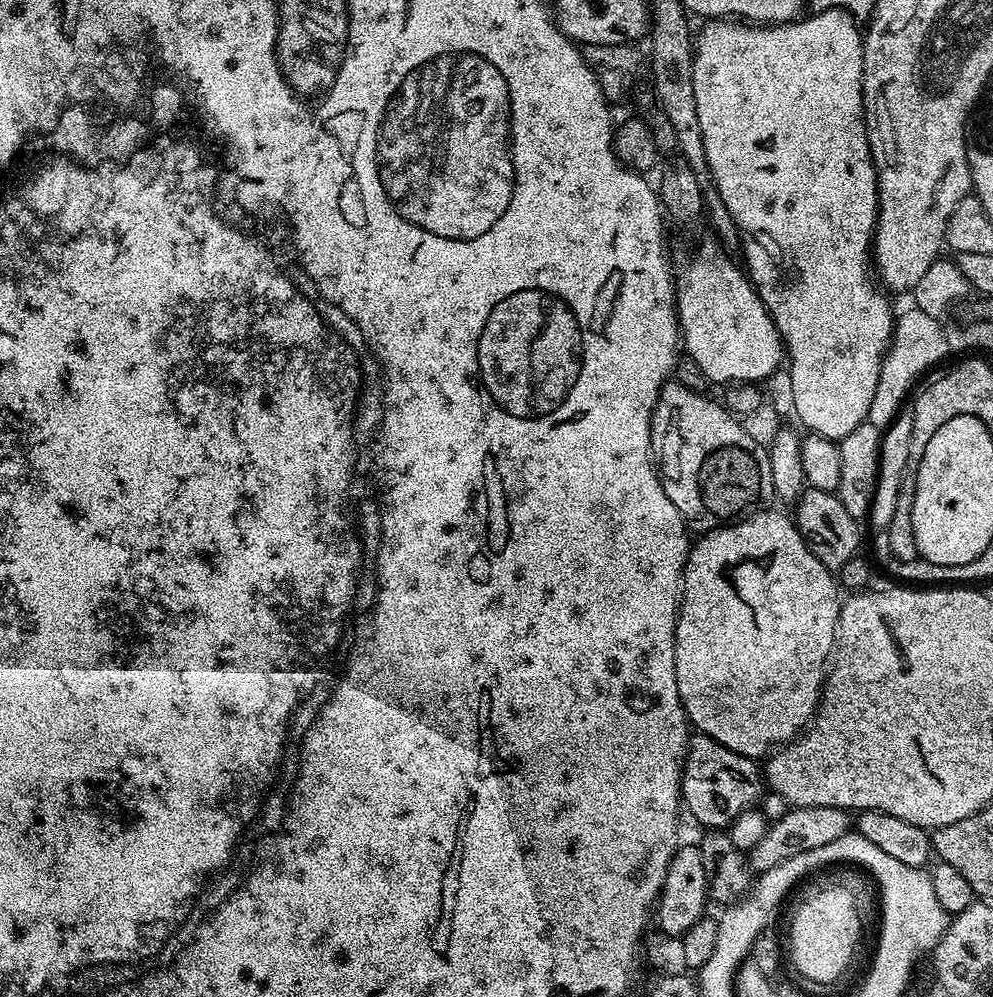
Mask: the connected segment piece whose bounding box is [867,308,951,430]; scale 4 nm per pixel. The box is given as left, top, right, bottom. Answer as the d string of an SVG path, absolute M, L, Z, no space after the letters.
M910 308L901 317L900 315L897 317L893 327L892 343L885 352L878 387L874 392L874 401L868 411L867 421L874 427L887 429L896 419L907 396L913 391L912 386L919 376L946 354L949 355L951 351L949 333L941 324L939 319L917 308Z

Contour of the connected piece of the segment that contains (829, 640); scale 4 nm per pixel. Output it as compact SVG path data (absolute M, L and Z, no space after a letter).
M755 512L703 533L699 537L700 541L697 544L695 541L689 547L676 617L674 666L678 678L678 694L689 725L699 735L714 738L714 742L734 750L734 754L760 758L760 755L763 757L773 746L783 746L793 738L799 737L802 730L807 729L810 721L815 717L820 703L820 693L826 679L825 668L838 644L842 595L840 596L841 589L838 587L838 580L833 569L822 566L822 562L818 562L818 558L810 551L808 543L804 541L802 534L796 528L791 515L783 516L780 512Z

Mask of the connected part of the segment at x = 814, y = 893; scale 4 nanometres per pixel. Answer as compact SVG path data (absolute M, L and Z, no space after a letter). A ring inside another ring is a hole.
M842 868L837 876L814 878L803 883L790 920L790 964L812 976L829 977L853 965L862 936L862 912L874 890L869 881L852 868ZM820 879L820 880L816 880ZM868 884L869 886L868 886Z

